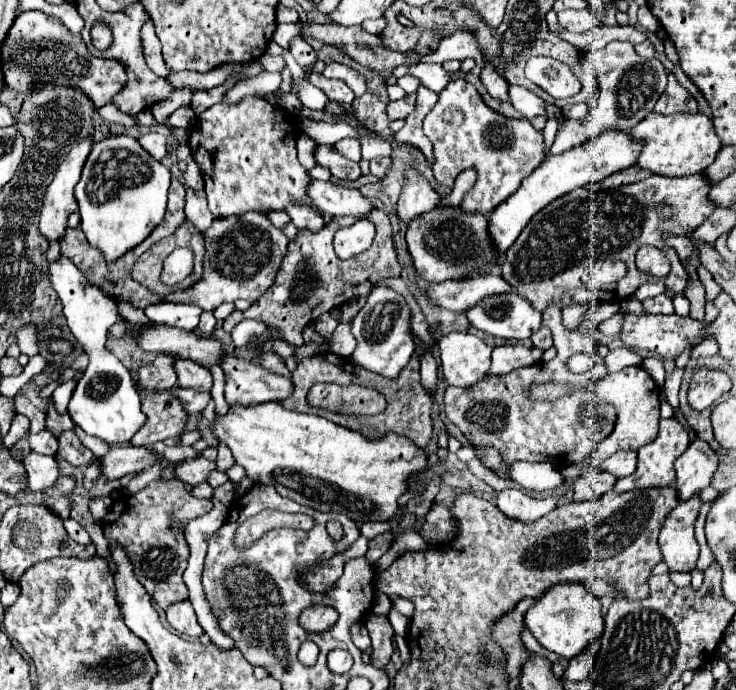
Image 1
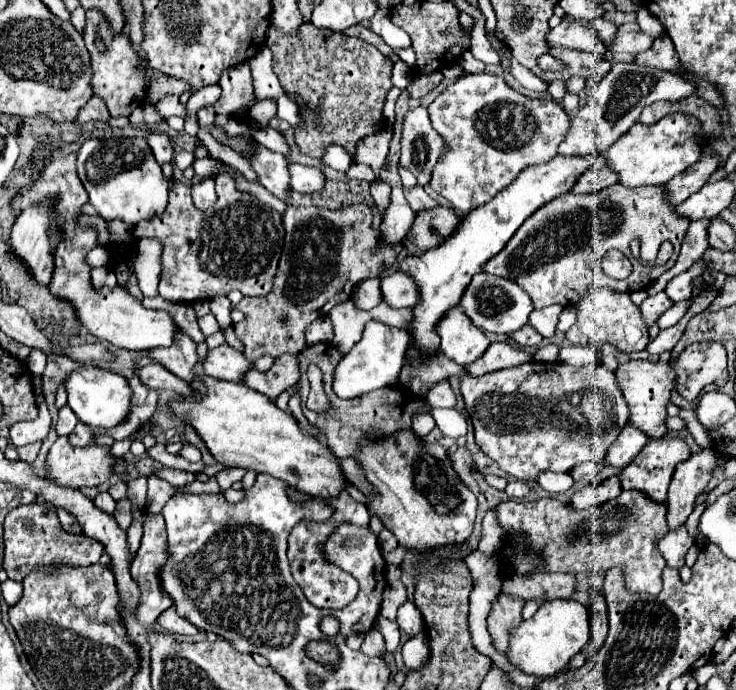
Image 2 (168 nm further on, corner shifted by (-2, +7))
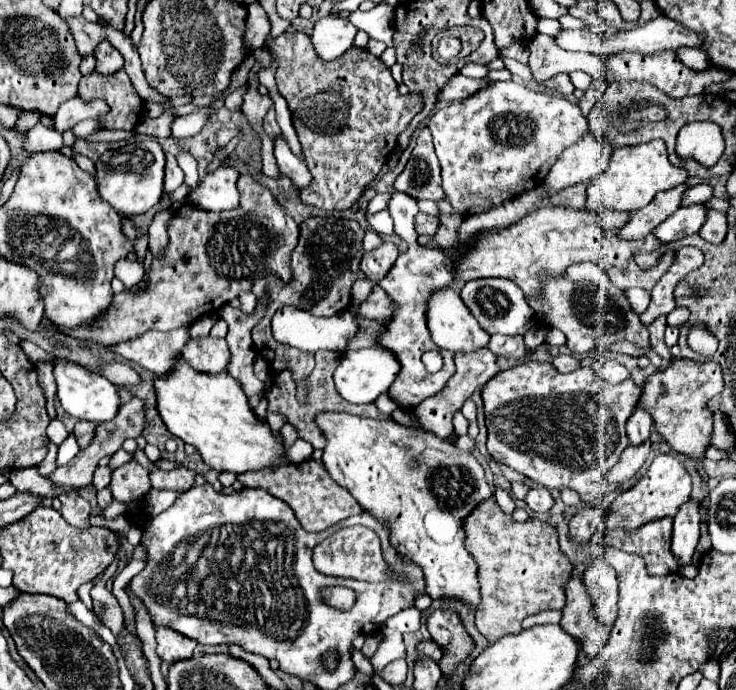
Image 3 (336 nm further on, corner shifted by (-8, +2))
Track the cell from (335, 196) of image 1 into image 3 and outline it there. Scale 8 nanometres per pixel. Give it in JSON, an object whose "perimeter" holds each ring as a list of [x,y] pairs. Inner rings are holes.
{"perimeter":[[[282,133],[274,139],[274,157],[276,157],[276,163],[278,163],[280,171],[286,177],[290,177],[298,185],[298,189],[310,185],[312,175],[310,175],[308,167],[290,151],[290,145],[286,143]]]}

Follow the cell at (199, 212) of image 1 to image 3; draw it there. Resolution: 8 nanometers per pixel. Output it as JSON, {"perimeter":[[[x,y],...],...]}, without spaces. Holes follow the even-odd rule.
{"perimeter":[[[222,165],[212,175],[206,175],[200,185],[188,195],[188,201],[206,211],[230,211],[238,207],[238,181],[240,173],[234,167]]]}

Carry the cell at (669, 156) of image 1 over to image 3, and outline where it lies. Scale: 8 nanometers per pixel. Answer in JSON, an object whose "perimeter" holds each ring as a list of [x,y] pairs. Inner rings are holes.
{"perimeter":[[[650,141],[634,147],[620,147],[612,151],[608,169],[594,177],[594,181],[586,189],[586,211],[598,213],[600,209],[614,209],[614,211],[634,211],[646,207],[656,193],[668,191],[676,185],[686,181],[686,171],[674,167],[668,161],[664,141]]]}

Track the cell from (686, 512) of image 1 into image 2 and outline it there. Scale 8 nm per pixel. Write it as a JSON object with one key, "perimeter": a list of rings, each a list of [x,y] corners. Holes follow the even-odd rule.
{"perimeter":[[[682,524],[680,528],[668,530],[668,534],[664,538],[660,538],[658,550],[662,552],[662,556],[670,568],[682,568],[684,556],[692,544],[694,544],[694,538],[688,534],[686,524]]]}

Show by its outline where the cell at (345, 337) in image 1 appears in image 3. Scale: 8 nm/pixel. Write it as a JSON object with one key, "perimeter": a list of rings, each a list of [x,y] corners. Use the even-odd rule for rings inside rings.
{"perimeter":[[[284,305],[272,317],[272,331],[274,331],[274,339],[278,343],[296,347],[300,351],[316,353],[318,349],[328,349],[328,351],[344,353],[350,337],[356,335],[358,325],[356,325],[356,319],[354,319],[354,315],[350,311],[342,311],[342,313],[336,313],[334,317],[322,319],[322,317],[314,317],[312,313],[306,313],[304,309],[298,309],[298,307],[292,307],[292,305]]]}

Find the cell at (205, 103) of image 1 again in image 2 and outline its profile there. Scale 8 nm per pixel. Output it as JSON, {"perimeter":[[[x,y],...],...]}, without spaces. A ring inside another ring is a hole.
{"perimeter":[[[204,86],[200,90],[196,90],[190,100],[188,100],[188,122],[184,126],[184,132],[190,136],[198,134],[198,110],[206,108],[206,106],[214,106],[216,100],[220,98],[220,86]]]}

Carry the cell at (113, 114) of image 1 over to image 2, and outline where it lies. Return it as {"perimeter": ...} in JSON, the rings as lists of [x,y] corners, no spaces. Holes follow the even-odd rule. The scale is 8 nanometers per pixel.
{"perimeter":[[[92,96],[90,100],[88,100],[88,104],[80,110],[80,114],[76,116],[76,120],[78,122],[96,122],[96,120],[104,120],[104,122],[108,122],[112,116],[110,116],[110,112],[108,112],[108,108],[106,108],[106,104],[104,104],[104,100],[100,100],[98,96]]]}

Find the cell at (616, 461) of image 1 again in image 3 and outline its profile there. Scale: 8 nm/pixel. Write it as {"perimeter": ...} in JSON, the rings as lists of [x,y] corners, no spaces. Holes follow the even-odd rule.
{"perimeter":[[[634,409],[630,415],[630,421],[626,421],[626,433],[630,439],[630,445],[640,445],[650,437],[650,427],[652,427],[652,417],[646,413],[646,409]]]}

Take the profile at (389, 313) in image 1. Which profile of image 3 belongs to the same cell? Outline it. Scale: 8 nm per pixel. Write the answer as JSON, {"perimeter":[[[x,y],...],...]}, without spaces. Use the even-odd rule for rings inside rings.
{"perimeter":[[[378,345],[358,351],[346,351],[340,359],[340,365],[334,371],[334,383],[338,393],[350,401],[350,403],[374,403],[378,395],[386,393],[390,385],[394,383],[396,375],[400,371],[400,365],[394,355],[390,355],[388,349],[380,349]]]}

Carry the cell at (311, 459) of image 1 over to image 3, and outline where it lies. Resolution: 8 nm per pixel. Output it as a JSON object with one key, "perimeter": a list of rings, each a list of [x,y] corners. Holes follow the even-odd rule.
{"perimeter":[[[182,357],[176,359],[174,363],[176,367],[164,375],[156,375],[156,405],[158,405],[158,413],[164,421],[164,425],[168,427],[168,431],[172,435],[176,435],[178,439],[182,439],[184,443],[190,443],[198,449],[202,461],[222,473],[222,471],[232,471],[232,473],[246,473],[246,471],[258,471],[262,467],[280,467],[286,461],[282,459],[284,453],[284,445],[282,445],[282,437],[274,437],[270,433],[268,423],[260,421],[254,411],[248,405],[248,397],[244,395],[240,383],[228,375],[228,373],[218,373],[218,375],[210,375],[210,373],[202,373],[190,367],[190,363]]]}

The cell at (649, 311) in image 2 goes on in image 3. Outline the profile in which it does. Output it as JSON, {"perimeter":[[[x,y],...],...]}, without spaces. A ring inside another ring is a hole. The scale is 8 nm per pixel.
{"perimeter":[[[664,315],[658,317],[658,319],[648,327],[648,331],[650,331],[650,345],[652,345],[652,349],[662,357],[662,365],[658,367],[658,371],[670,367],[670,363],[672,363],[670,349],[668,349],[666,343],[664,343],[664,329],[666,329],[666,317],[664,317]]]}

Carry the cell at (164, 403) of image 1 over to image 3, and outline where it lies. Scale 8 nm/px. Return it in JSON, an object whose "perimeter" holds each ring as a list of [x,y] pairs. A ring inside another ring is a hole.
{"perimeter":[[[98,467],[98,469],[94,471],[94,481],[92,481],[92,485],[94,485],[96,491],[104,489],[104,487],[110,483],[110,473],[112,473],[110,467]]]}

